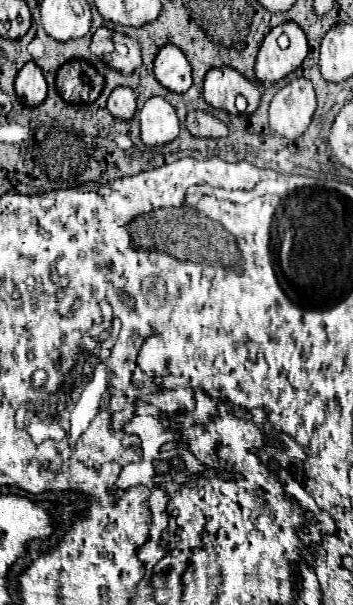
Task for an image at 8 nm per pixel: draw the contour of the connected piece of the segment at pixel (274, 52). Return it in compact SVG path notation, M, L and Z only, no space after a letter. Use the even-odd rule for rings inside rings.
M284 23L274 27L262 41L262 47L256 57L256 77L266 83L276 83L294 69L302 65L308 55L308 41L306 33L296 23ZM280 33L290 37L290 47L282 51L276 43Z

